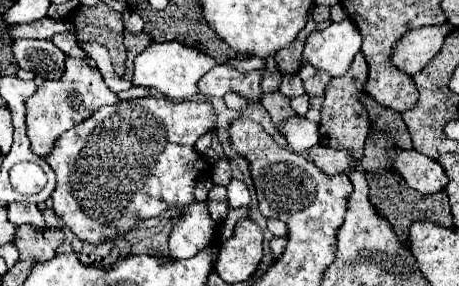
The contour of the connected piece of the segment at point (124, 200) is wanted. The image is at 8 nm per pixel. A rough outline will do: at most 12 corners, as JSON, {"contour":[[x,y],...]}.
{"contour":[[135,98],[55,140],[55,214],[99,244],[183,206],[171,258],[217,224],[193,202],[203,100]]}

